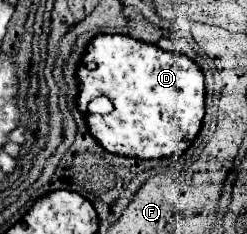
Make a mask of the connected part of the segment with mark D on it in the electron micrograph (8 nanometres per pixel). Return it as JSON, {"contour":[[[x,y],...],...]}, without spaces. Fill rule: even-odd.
{"contour":[[[99,35],[87,47],[77,79],[81,113],[87,111],[89,101],[97,95],[107,95],[113,101],[113,113],[89,113],[89,129],[103,149],[115,155],[139,159],[181,156],[201,129],[205,77],[199,65],[179,51],[167,51],[127,35]]]}

